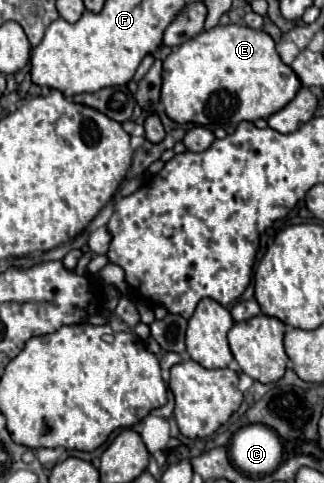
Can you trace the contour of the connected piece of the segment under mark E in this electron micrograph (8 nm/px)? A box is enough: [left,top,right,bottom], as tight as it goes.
[160,25,300,127]

